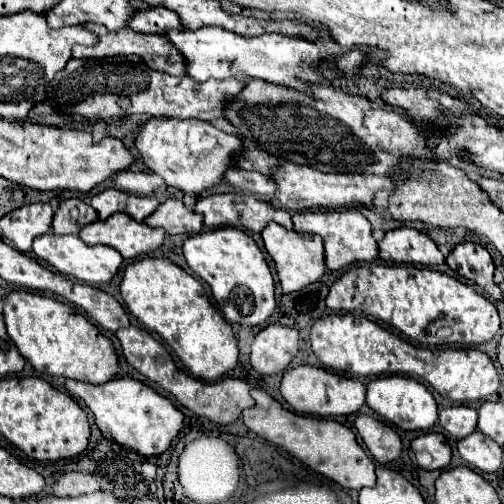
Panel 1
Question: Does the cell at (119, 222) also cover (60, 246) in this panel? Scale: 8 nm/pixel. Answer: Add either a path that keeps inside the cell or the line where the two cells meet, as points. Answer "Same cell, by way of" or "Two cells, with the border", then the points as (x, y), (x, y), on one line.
Two cells, with the border (79, 235), (82, 241), (88, 245), (102, 244), (113, 247), (123, 255), (125, 260)

